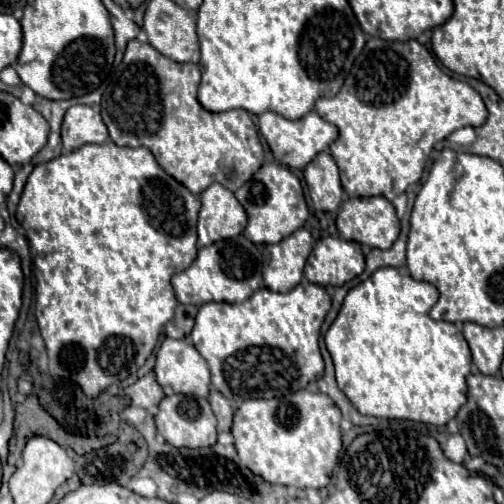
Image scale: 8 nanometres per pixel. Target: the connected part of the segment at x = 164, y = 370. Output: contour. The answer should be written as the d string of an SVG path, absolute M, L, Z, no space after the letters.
M166 339L158 349L154 373L158 383L170 387L174 393L208 397L208 363L196 353L196 347L190 341Z

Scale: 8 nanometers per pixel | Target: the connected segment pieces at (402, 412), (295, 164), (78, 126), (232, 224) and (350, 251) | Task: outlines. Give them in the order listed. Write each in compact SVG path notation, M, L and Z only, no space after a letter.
M382 267L364 283L350 289L344 305L324 335L326 347L336 367L336 381L342 393L362 415L384 419L408 419L430 425L446 425L468 401L466 377L472 367L472 353L454 323L430 319L430 309L438 301L438 289L430 283L416 281L394 267Z
M266 111L258 117L258 121L260 121L258 123L260 133L266 139L266 143L270 145L274 159L282 165L288 165L290 169L304 169L304 165L308 165L308 161L312 161L312 157L316 157L316 153L328 149L338 137L338 129L332 123L324 121L316 111L308 113L306 117L302 117L298 121L288 121L272 111Z
M72 105L66 111L64 123L62 123L62 141L64 141L64 149L66 151L74 151L80 149L86 143L106 143L108 141L108 129L100 117L98 111L92 108L98 108L100 105Z
M212 183L201 197L197 220L197 247L238 237L246 225L244 207L236 201L234 193L220 183Z
M340 237L320 239L304 267L304 277L316 285L340 287L364 271L364 253L360 243Z

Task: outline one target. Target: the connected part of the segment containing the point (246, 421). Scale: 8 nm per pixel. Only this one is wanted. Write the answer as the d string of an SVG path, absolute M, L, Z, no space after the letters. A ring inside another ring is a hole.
M300 389L282 399L242 401L234 415L232 435L240 459L254 475L276 485L322 489L342 449L340 421L342 413L328 395Z

